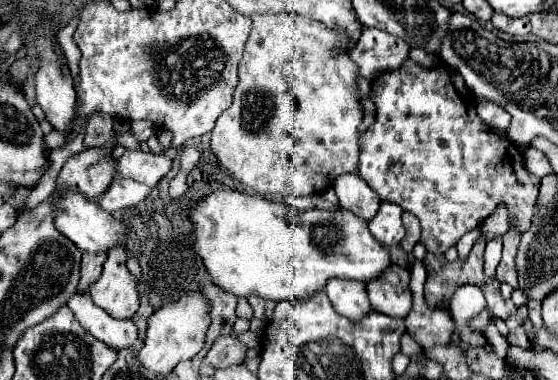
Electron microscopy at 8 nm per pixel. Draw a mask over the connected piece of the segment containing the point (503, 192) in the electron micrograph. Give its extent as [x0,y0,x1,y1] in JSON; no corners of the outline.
[359,59,541,255]

